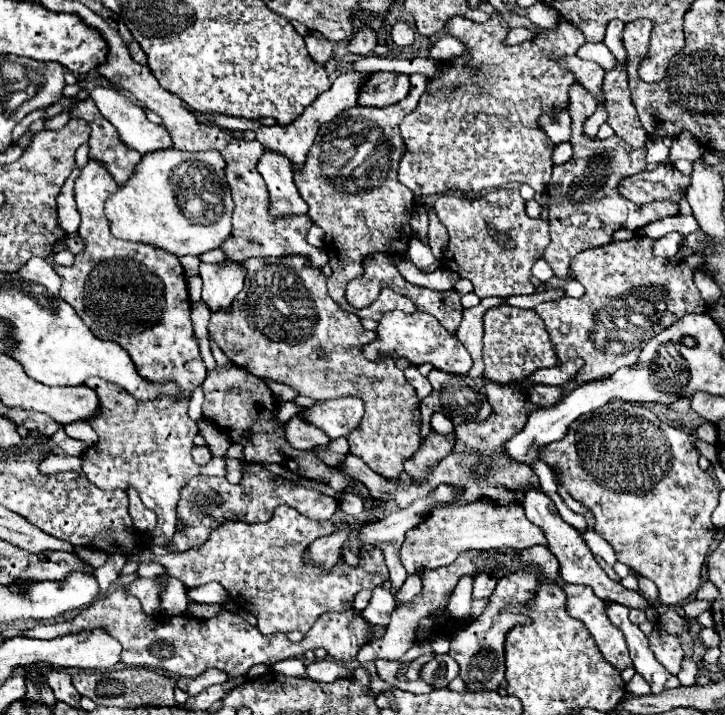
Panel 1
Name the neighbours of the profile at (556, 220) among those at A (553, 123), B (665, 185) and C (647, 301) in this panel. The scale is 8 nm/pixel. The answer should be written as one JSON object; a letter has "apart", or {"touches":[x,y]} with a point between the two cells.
{"A":{"touches":[571,125]},"B":{"touches":[619,183]},"C":{"touches":[583,250]}}

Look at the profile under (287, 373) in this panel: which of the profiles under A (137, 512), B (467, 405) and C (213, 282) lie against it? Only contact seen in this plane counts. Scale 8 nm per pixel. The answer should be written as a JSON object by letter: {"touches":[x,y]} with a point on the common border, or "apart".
{"A":"apart","B":{"touches":[420,415]},"C":{"touches":[237,294]}}

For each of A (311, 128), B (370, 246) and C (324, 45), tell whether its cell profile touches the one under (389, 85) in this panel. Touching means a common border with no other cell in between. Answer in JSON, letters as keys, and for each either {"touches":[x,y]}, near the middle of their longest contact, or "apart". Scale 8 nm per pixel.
{"A":{"touches":[359,89]},"B":{"touches":[392,103]},"C":"apart"}

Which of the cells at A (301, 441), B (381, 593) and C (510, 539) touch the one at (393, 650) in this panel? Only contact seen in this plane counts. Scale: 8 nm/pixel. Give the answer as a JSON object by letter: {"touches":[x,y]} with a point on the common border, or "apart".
{"A":"apart","B":{"touches":[390,616]},"C":{"touches":[442,566]}}

